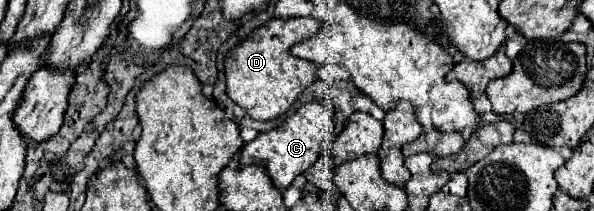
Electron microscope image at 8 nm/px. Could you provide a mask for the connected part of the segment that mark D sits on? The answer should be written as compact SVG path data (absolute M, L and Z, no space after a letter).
M273 18L257 28L225 58L227 96L253 120L275 120L285 114L297 96L317 80L317 66L295 58L289 50L293 44L311 38L321 28L323 22L317 18Z

